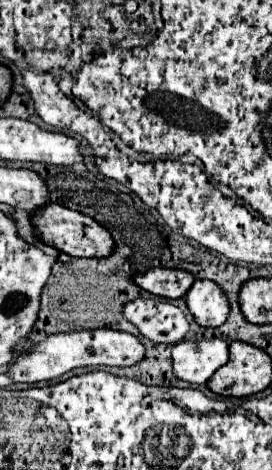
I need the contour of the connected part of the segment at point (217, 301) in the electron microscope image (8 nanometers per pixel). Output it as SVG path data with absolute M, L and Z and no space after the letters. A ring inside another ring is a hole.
M194 281L184 301L200 327L220 327L228 317L228 299L212 281Z

